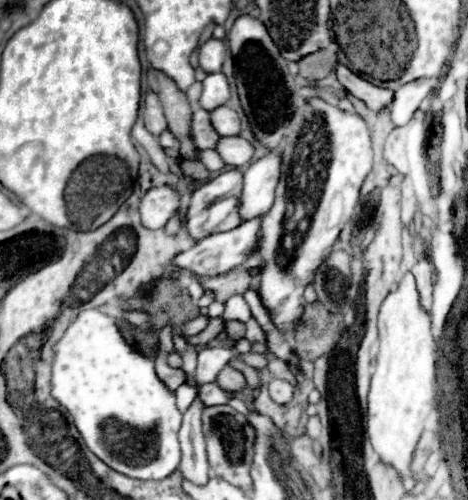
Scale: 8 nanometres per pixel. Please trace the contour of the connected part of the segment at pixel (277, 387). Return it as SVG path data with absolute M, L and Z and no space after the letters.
M273 379L269 383L269 395L275 403L289 403L291 397L293 397L293 385L285 379Z

